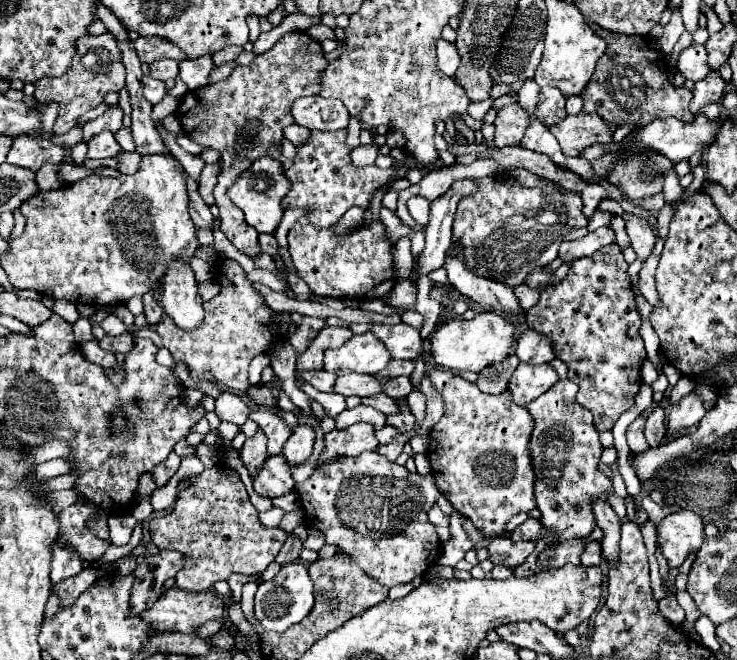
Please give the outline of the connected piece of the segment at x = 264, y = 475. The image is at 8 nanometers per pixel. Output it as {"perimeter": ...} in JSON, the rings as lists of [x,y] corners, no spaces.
{"perimeter":[[[283,455],[267,457],[263,463],[259,475],[253,479],[253,487],[261,497],[277,497],[291,493],[295,489],[295,483],[291,479],[291,467],[287,465]]]}

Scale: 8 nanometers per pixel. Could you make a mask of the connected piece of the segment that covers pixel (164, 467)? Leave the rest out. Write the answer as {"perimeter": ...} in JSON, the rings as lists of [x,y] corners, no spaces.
{"perimeter":[[[169,453],[169,457],[163,463],[153,467],[153,481],[157,483],[157,487],[163,487],[177,473],[179,463],[181,463],[181,457],[177,453]]]}

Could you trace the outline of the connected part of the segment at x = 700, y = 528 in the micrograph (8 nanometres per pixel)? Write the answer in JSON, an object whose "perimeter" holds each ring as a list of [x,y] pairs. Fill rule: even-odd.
{"perimeter":[[[679,511],[667,515],[657,525],[659,545],[669,567],[679,567],[705,541],[705,523],[695,511]]]}

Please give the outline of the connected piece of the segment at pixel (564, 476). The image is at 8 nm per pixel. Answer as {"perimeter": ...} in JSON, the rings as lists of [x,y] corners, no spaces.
{"perimeter":[[[563,379],[527,405],[535,419],[529,441],[535,473],[535,501],[541,511],[541,523],[557,533],[559,541],[589,535],[597,527],[593,499],[607,501],[607,491],[613,491],[613,481],[597,469],[603,445],[599,431],[593,427],[593,415],[575,401],[575,395],[577,385],[571,379]]]}

